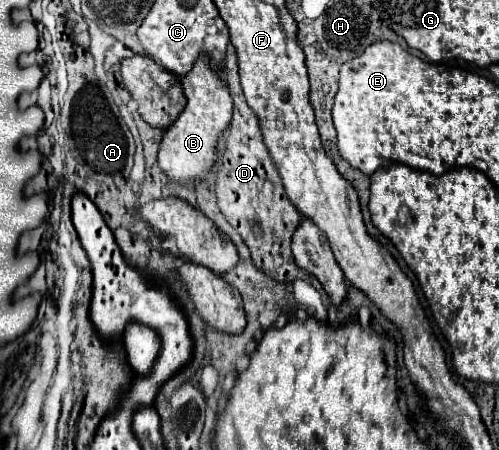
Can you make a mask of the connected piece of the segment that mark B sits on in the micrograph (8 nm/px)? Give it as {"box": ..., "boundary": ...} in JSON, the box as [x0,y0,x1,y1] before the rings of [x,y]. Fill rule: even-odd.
{"box":[159,54,233,184],"boundary":[[[201,54],[193,64],[193,68],[185,76],[181,76],[181,84],[183,84],[183,94],[187,98],[187,106],[177,116],[175,124],[165,130],[159,148],[159,164],[163,172],[169,174],[169,178],[173,178],[175,182],[195,184],[203,180],[209,174],[211,166],[215,164],[217,158],[215,144],[221,132],[231,122],[233,100],[229,96],[225,78],[213,70],[211,58],[207,54]]]}

